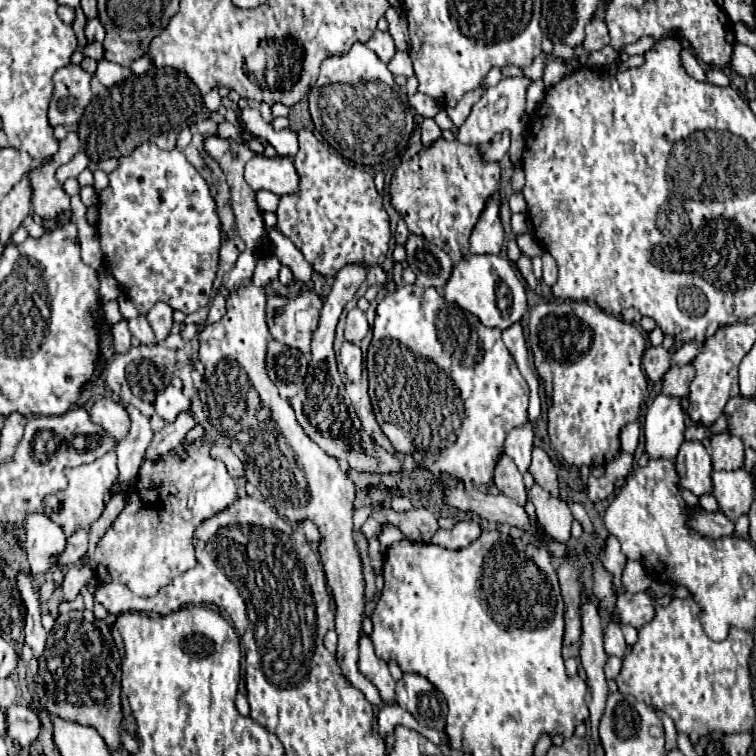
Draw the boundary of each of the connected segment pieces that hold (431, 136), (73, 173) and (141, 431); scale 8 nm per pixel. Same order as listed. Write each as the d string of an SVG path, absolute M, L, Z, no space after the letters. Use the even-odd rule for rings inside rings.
M425 118L421 124L421 142L427 148L429 144L433 144L433 140L441 138L441 128L435 124L433 118Z
M79 150L71 162L67 162L67 164L57 168L57 180L65 182L67 178L77 178L87 168L87 164L89 164L87 154L83 150Z
M131 404L123 406L131 418L131 432L121 444L117 444L117 456L119 456L117 468L119 468L119 482L129 482L139 472L149 440L153 438L153 430L149 426L149 420L135 406Z

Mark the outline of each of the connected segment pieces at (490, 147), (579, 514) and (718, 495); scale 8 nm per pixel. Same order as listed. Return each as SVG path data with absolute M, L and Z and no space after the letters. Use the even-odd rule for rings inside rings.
M505 132L505 136L501 138L501 140L493 140L493 142L489 142L489 144L485 144L483 146L483 150L481 150L481 160L493 160L493 162L499 162L505 154L507 154L507 150L509 150L509 132Z
M569 500L569 508L571 508L571 512L573 512L575 520L583 526L583 530L585 530L585 532L591 532L591 530L593 530L593 524L591 524L591 520L589 520L589 516L587 516L585 508L583 508L581 504L573 502L573 500Z
M743 468L731 472L713 472L711 482L711 494L715 496L721 514L735 522L741 514L749 512L749 506L755 498L755 488L753 478Z

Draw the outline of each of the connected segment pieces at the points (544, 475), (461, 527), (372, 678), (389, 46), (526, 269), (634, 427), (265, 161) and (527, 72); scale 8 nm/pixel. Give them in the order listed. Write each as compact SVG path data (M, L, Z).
M533 448L533 462L529 466L535 482L547 490L553 496L559 496L559 480L557 480L557 468L551 462L549 454L543 448Z
M457 522L451 530L439 530L431 542L449 550L459 550L475 542L479 534L481 534L481 528L477 522Z
M361 636L357 666L361 674L379 690L381 700L387 704L393 704L395 702L395 680L389 674L387 664L375 656L369 636Z
M377 30L373 36L371 36L371 40L367 42L367 46L379 56L379 60L381 62L389 62L391 58L393 58L393 54L395 54L395 44L393 44L393 38L389 36L389 32L381 32L381 30Z
M521 256L521 258L517 260L517 268L519 268L521 276L525 278L525 282L529 284L529 288L533 290L533 288L537 286L537 278L533 276L533 270L531 270L531 260L529 260L527 256Z
M629 422L623 430L621 430L621 450L633 454L635 448L637 448L637 442L639 442L639 422Z
M255 154L245 166L247 184L257 190L269 190L277 196L293 194L299 188L299 176L293 166L293 160L287 156L267 158Z
M547 54L537 56L537 60L535 60L531 66L527 66L527 68L523 70L523 76L529 78L529 80L541 78L541 76L543 76L543 68L545 68L545 58L547 58Z

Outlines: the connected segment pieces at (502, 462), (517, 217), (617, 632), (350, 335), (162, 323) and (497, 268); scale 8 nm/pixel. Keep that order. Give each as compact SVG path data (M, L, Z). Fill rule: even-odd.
M503 454L501 458L499 458L499 462L497 462L497 466L495 466L495 484L497 484L497 488L503 492L503 494L507 494L507 496L511 496L513 500L517 500L521 506L525 506L525 486L523 486L523 476L521 476L521 472L517 470L517 466L515 466L515 462L507 456L507 454Z
M513 214L511 217L511 228L515 236L519 236L519 234L525 234L525 232L531 232L531 224L529 224L529 220L527 220L527 214Z
M609 622L605 628L605 650L609 656L617 656L617 658L625 656L627 644L625 644L621 628L615 622Z
M353 308L347 314L347 322L345 322L345 340L353 342L353 344L361 344L363 336L369 332L369 324L365 314L359 308Z
M159 302L151 308L151 312L147 314L147 320L157 336L157 342L161 342L169 336L169 330L173 326L173 310L165 302Z
M469 254L463 256L459 264L453 266L453 272L443 288L443 298L451 304L459 304L463 310L475 314L485 326L491 328L509 328L519 322L527 310L525 286L517 278L511 262L495 254Z

